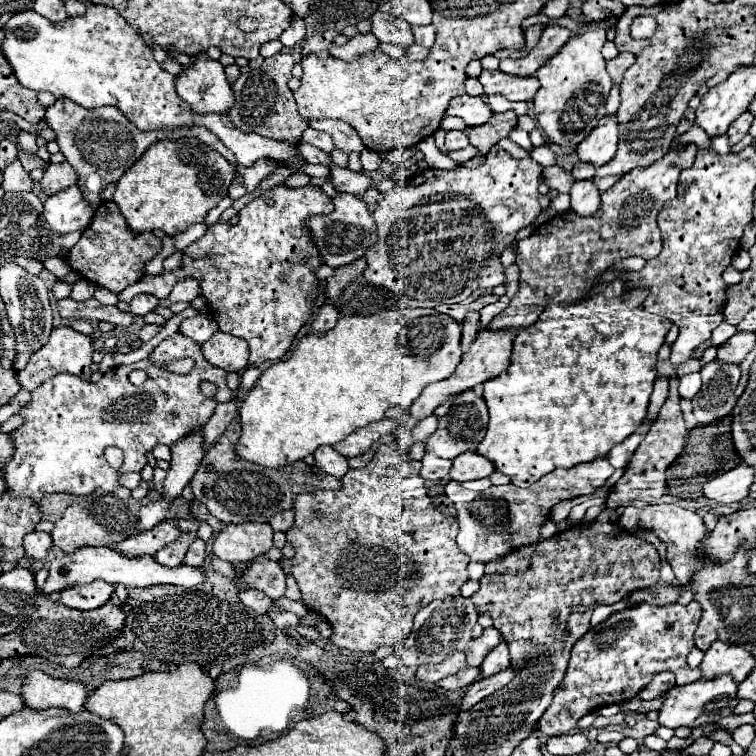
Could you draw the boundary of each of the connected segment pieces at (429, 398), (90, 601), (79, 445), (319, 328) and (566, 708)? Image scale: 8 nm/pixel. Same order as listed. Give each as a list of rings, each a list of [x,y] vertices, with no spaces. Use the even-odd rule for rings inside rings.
[[[486,328],[480,330],[478,338],[470,346],[470,350],[462,356],[462,362],[458,364],[456,372],[450,378],[446,378],[446,380],[440,380],[440,382],[436,382],[432,386],[426,386],[426,390],[420,394],[420,398],[412,404],[412,412],[416,412],[416,416],[424,412],[422,416],[426,416],[426,414],[434,412],[440,404],[444,404],[448,398],[452,398],[452,396],[456,396],[460,392],[472,390],[476,384],[482,384],[486,380],[492,380],[492,378],[500,376],[508,368],[514,334],[516,334],[516,330],[512,330],[512,328],[498,330],[498,332],[492,332],[492,330],[486,330]]]
[[[96,580],[86,586],[64,590],[62,604],[66,604],[68,608],[76,608],[76,610],[94,610],[94,608],[100,608],[100,604],[106,604],[112,592],[114,592],[112,584],[104,580]]]
[[[180,332],[166,338],[152,352],[150,360],[116,366],[98,382],[84,382],[72,374],[56,374],[38,386],[32,392],[32,402],[20,410],[26,424],[12,434],[16,452],[4,468],[6,488],[16,496],[30,496],[34,502],[54,492],[76,496],[88,496],[96,488],[114,492],[120,472],[140,472],[148,464],[146,452],[156,444],[172,446],[192,428],[204,426],[214,414],[216,404],[228,400],[232,400],[232,392],[226,386],[226,372],[210,366],[202,356],[200,344]],[[188,356],[196,360],[196,366],[186,376],[166,372],[158,366]],[[136,368],[148,374],[142,386],[132,386],[128,380],[128,374]],[[202,382],[212,382],[218,388],[214,398],[206,398],[200,392]],[[108,446],[118,446],[124,452],[120,470],[114,470],[106,462],[104,450]]]
[[[324,304],[316,316],[316,320],[312,322],[312,328],[316,332],[326,332],[326,330],[332,330],[336,326],[336,320],[338,320],[338,312],[332,304]]]
[[[694,600],[688,606],[682,604],[668,604],[668,606],[650,606],[640,604],[636,608],[626,608],[614,616],[610,616],[600,628],[590,628],[572,648],[570,664],[564,682],[560,684],[558,692],[554,694],[554,700],[550,708],[542,714],[538,722],[538,730],[546,736],[562,736],[566,732],[572,732],[576,728],[576,722],[608,704],[622,704],[630,698],[634,698],[658,672],[670,670],[676,674],[676,684],[681,686],[694,682],[701,678],[698,668],[691,668],[686,663],[688,652],[694,648],[694,632],[698,628],[702,616],[702,606]]]

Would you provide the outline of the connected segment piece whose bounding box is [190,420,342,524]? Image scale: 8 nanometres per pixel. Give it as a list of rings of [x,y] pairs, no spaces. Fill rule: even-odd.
[[[232,420],[228,430],[212,444],[194,478],[190,480],[192,492],[196,500],[206,504],[206,508],[224,524],[244,524],[244,522],[268,522],[270,516],[282,510],[292,510],[292,502],[302,492],[314,490],[340,490],[342,482],[316,466],[308,466],[306,462],[294,462],[278,470],[270,470],[252,462],[246,462],[234,454],[234,442],[240,438],[240,422]]]

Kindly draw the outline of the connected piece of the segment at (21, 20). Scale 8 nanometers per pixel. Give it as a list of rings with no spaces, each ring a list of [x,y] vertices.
[[[92,4],[84,16],[68,18],[60,24],[28,10],[14,14],[4,28],[6,38],[2,42],[2,52],[24,88],[52,92],[56,98],[68,98],[82,108],[116,106],[140,130],[204,126],[234,152],[242,166],[252,166],[260,158],[286,162],[298,154],[298,148],[288,142],[276,142],[258,134],[242,134],[232,126],[228,114],[192,114],[188,104],[176,94],[176,76],[160,68],[140,32],[114,8]]]

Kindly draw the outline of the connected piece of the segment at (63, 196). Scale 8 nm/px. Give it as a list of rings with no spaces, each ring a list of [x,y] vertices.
[[[78,186],[60,190],[54,196],[48,196],[44,202],[44,218],[48,226],[58,234],[86,230],[92,222],[92,216],[94,208]]]

